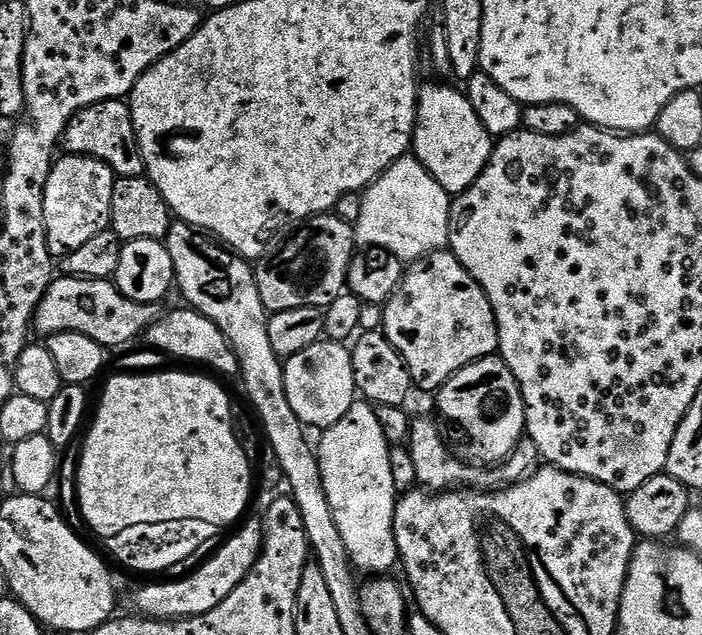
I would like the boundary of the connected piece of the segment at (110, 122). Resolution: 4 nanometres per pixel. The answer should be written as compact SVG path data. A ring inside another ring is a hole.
M124 100L98 102L78 113L64 131L62 148L67 155L89 156L105 163L117 177L138 178L145 175L144 159L138 146L138 134L134 130L132 110Z

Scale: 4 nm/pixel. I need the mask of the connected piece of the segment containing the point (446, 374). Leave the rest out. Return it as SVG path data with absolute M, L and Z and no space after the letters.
M451 250L434 252L422 260L409 263L396 293L383 305L384 325L382 331L388 341L402 354L410 370L410 378L417 389L424 392L439 393L444 385L458 370L467 364L478 362L487 356L497 355L500 339L494 310L475 278L458 262Z

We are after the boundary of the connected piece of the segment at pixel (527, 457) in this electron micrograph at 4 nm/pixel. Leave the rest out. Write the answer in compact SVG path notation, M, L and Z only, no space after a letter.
M420 416L412 424L408 432L406 447L410 450L410 458L414 458L414 474L416 483L421 489L433 494L438 492L451 492L457 486L463 486L468 490L478 492L499 492L515 484L520 484L527 476L533 476L536 469L541 467L540 451L538 446L527 436L520 439L518 446L510 453L503 464L495 470L484 470L488 472L475 472L468 464L463 464L454 453L448 449L440 428L436 425L437 417Z

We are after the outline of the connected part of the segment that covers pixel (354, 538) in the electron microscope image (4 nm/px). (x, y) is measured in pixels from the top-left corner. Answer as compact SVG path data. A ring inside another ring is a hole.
M357 402L350 406L350 410L346 410L346 414L342 414L342 418L338 418L338 422L334 422L334 426L323 429L319 433L320 444L318 440L318 455L320 457L320 469L322 470L322 486L326 490L326 502L330 502L330 514L334 514L334 523L338 526L338 531L342 533L342 542L346 542L346 550L352 559L353 569L359 570L361 573L372 572L368 574L388 574L392 567L397 567L400 559L400 551L396 545L394 538L394 514L396 513L396 502L398 493L394 486L394 478L390 474L390 441L384 433L384 424L380 421L381 413L377 411L373 405L367 402Z

